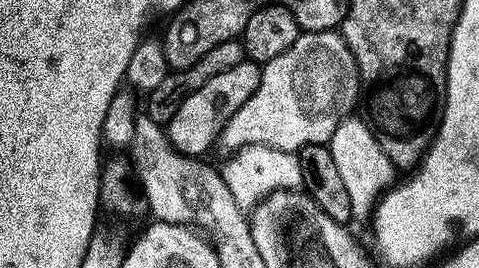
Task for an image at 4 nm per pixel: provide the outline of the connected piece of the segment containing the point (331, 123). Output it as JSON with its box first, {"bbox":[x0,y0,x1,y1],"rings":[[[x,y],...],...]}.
{"bbox":[218,30,360,152],"rings":[[[310,30],[302,32],[286,52],[274,56],[274,60],[263,63],[260,71],[260,83],[238,112],[234,112],[230,121],[221,131],[218,142],[228,152],[235,152],[244,146],[269,146],[279,150],[298,152],[303,146],[331,143],[334,128],[340,119],[349,113],[352,105],[357,105],[360,94],[360,76],[356,57],[344,43],[336,30]]]}

